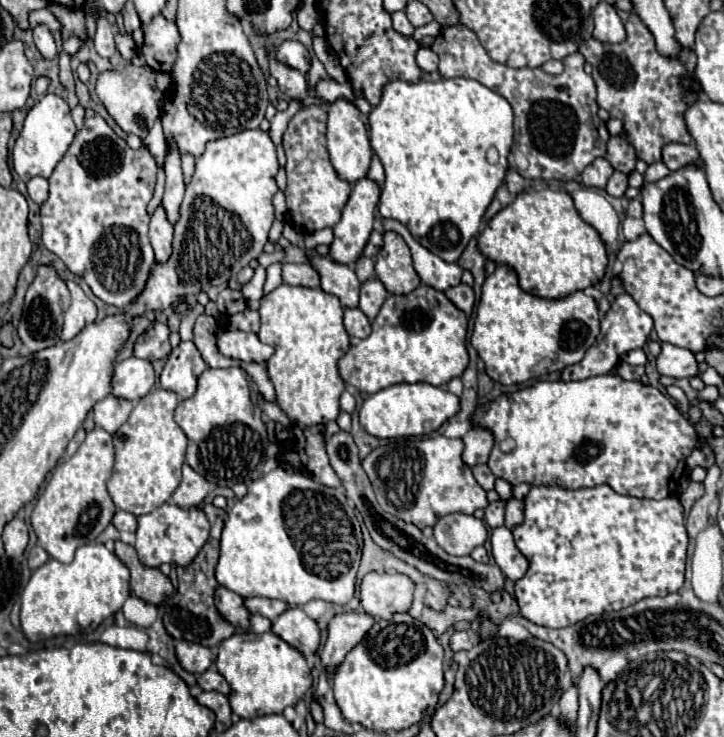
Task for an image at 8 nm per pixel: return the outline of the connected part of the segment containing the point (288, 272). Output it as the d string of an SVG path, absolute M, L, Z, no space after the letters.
M285 263L283 265L283 283L319 287L319 273L311 263Z

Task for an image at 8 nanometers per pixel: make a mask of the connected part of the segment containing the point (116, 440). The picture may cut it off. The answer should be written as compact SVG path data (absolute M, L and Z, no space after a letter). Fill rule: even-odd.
M153 389L135 407L129 419L119 427L113 437L115 467L107 481L107 489L117 509L145 515L167 503L181 481L181 465L185 461L187 437L175 423L173 413L179 405L179 397L167 389Z

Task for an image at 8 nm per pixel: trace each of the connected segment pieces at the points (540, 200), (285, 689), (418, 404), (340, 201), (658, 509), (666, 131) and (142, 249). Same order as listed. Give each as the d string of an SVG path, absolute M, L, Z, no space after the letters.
M541 189L541 191L533 191L533 193L519 193L509 207L501 209L489 221L489 225L479 235L477 241L479 241L479 251L487 259L515 269L523 291L543 297L543 299L565 299L577 291L583 291L583 289L599 283L603 279L607 263L609 263L603 239L599 237L595 227L587 225L579 217L579 213L573 205L573 199L567 191Z
M271 631L263 635L253 633L231 635L219 645L215 665L231 685L229 703L233 713L243 719L283 713L285 707L297 705L297 701L309 691L313 683L313 675L303 653L287 645L281 637L277 637Z
M399 383L369 395L359 409L359 423L361 427L365 427L367 433L379 439L417 437L437 431L457 411L459 411L459 397L451 395L443 387L433 387L429 383L415 383L415 385Z
M323 105L303 107L289 121L287 131L283 133L283 149L287 155L287 165L285 165L287 215L291 223L303 233L313 233L317 229L333 227L339 221L341 211L351 193L351 185L347 185L347 181L343 181L331 165L325 133L327 133L327 111Z
M609 485L577 491L531 487L525 497L525 521L513 529L513 537L529 561L525 577L515 581L515 599L519 613L537 625L567 627L595 613L625 609L645 597L665 597L685 581L687 531L683 507L675 495L655 501L619 495Z
M635 11L629 15L625 29L627 39L623 43L607 45L599 43L597 39L589 39L581 47L585 61L593 65L593 79L597 85L599 107L607 109L611 117L623 121L627 139L635 147L637 157L643 159L647 165L651 165L661 161L663 145L691 143L691 137L683 121L683 113L687 109L687 103L683 101L685 93L683 79L693 75L695 53L693 49L683 49L683 53L679 53L679 61L663 57L655 49L655 39L651 37L651 31L647 29L647 25L643 25L641 17Z
M85 109L85 123L75 135L65 157L55 167L49 177L49 197L41 203L41 225L43 225L43 243L53 251L71 273L79 275L101 301L125 309L143 289L149 269L155 261L153 249L149 243L149 213L147 205L155 189L155 161L149 155L147 147L141 145L137 151L129 149L127 143L117 137L101 115L93 109Z

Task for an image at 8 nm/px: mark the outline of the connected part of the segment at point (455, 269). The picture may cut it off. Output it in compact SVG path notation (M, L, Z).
M385 219L383 225L385 225L385 231L387 229L397 231L407 241L407 245L411 247L413 265L415 265L417 275L421 277L421 283L425 283L437 291L447 291L449 287L455 287L461 283L463 269L457 263L447 263L447 261L439 259L437 255L433 255L423 245L419 245L419 241L415 241L415 237L411 237L411 233L405 225L401 225L393 219Z

